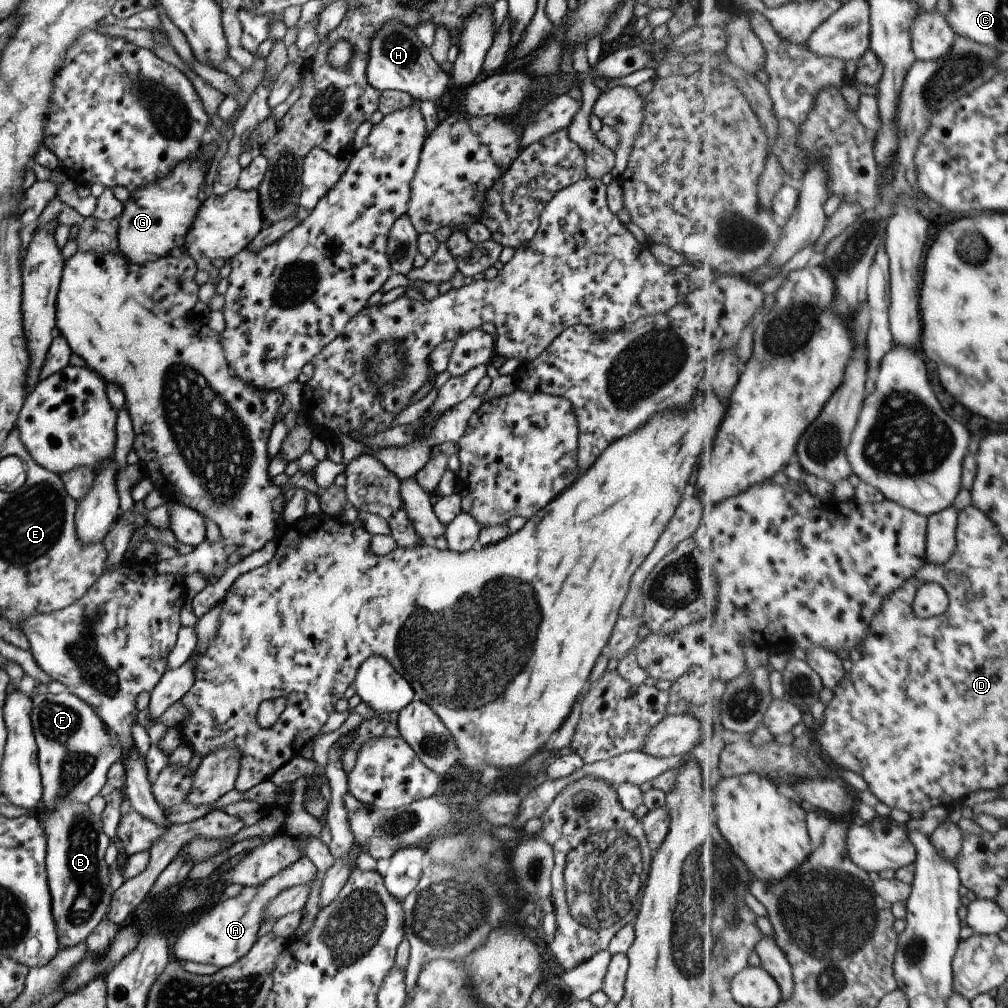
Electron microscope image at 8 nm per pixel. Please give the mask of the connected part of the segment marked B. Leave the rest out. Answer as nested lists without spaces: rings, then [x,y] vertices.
[[[55,800],[51,810],[43,812],[45,833],[45,872],[49,896],[51,897],[51,918],[54,918],[59,950],[75,948],[85,941],[86,936],[99,924],[109,908],[112,890],[109,888],[108,865],[104,861],[104,852],[111,840],[101,830],[101,818],[93,815],[87,804],[71,800]]]

